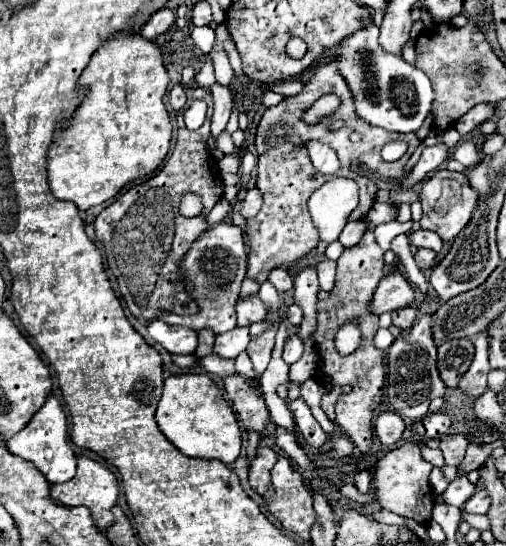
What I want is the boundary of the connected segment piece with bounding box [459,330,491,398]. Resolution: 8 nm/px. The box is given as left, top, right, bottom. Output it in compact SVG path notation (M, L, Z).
M489 330L485 332L479 332L475 338L473 338L473 344L475 344L475 360L471 364L471 368L463 374L461 382L459 382L459 388L465 392L465 394L471 394L471 396L479 396L485 392L487 388L487 374L489 374Z

